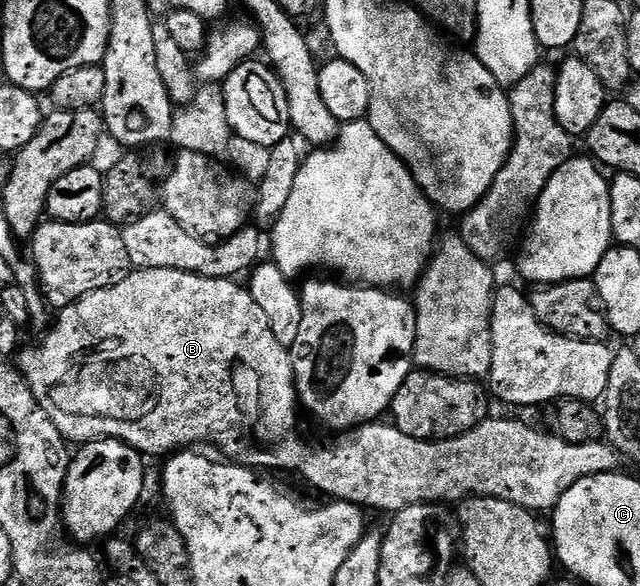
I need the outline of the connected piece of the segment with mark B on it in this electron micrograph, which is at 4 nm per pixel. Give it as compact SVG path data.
M160 268L131 271L130 276L124 278L124 282L116 282L116 286L96 290L80 298L75 304L69 304L68 307L61 309L57 313L58 321L51 326L50 333L39 342L38 348L23 347L21 349L16 360L17 367L26 379L26 385L32 390L36 402L40 402L44 414L52 418L56 430L60 430L60 434L66 437L67 441L74 443L75 440L75 445L87 444L89 440L122 440L128 446L135 448L137 452L141 452L143 457L162 456L161 458L166 458L179 450L198 446L194 444L211 444L212 447L219 448L223 452L221 455L227 461L243 464L245 468L255 470L287 468L290 472L299 472L312 487L319 488L326 498L357 504L363 510L375 508L376 511L387 512L387 514L393 514L417 504L446 506L451 503L449 500L461 502L475 496L495 496L498 500L507 500L535 514L549 513L560 502L562 495L572 486L576 486L576 482L580 482L580 478L617 472L623 467L624 457L608 442L598 440L588 442L586 445L576 445L563 440L557 434L549 436L548 433L541 432L538 428L529 428L522 420L494 420L495 418L488 418L480 426L468 430L463 436L453 436L451 440L421 440L404 434L394 427L393 423L367 422L334 438L338 440L332 441L331 444L309 444L302 437L301 430L298 429L300 405L298 391L294 385L294 364L290 361L290 350L280 346L276 334L272 334L272 326L268 326L268 318L264 310L260 310L256 298L252 298L249 287L242 285L241 288L237 283L239 281L234 278L221 280L220 278L202 277L197 276L196 273L181 272L180 269Z

